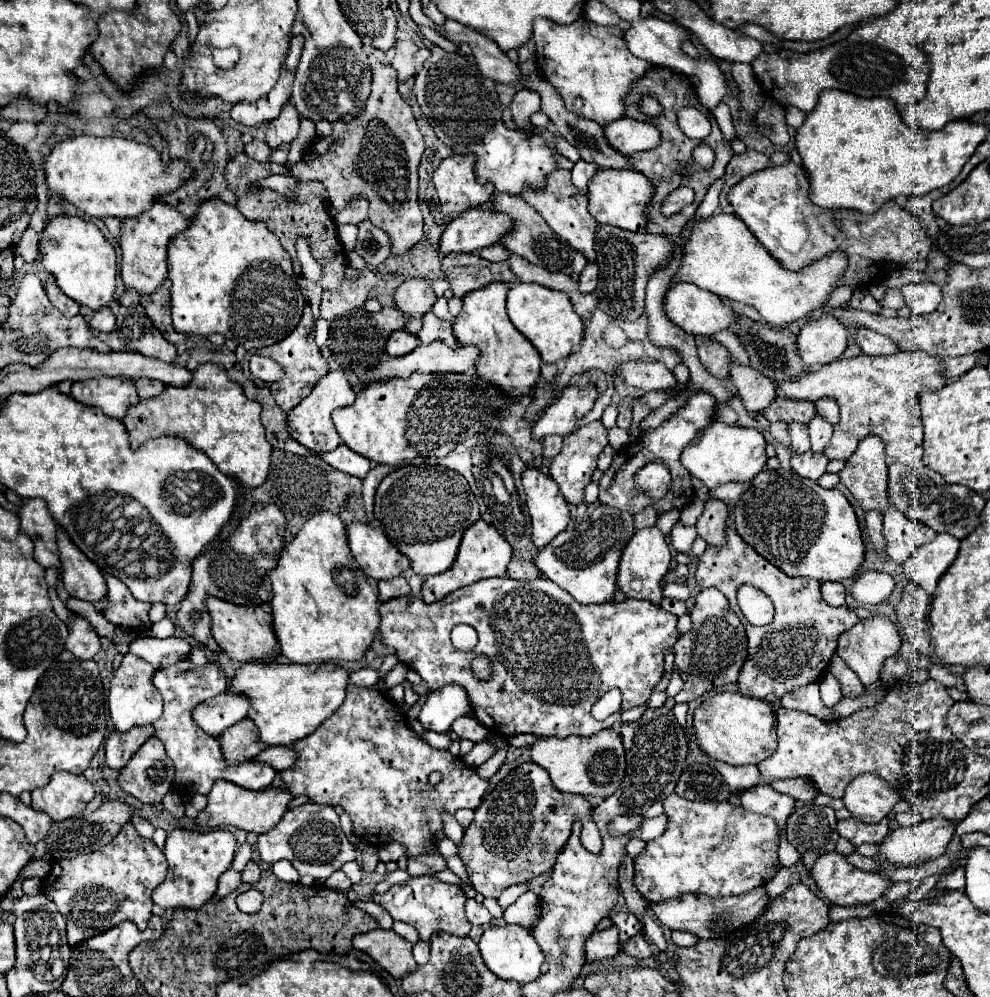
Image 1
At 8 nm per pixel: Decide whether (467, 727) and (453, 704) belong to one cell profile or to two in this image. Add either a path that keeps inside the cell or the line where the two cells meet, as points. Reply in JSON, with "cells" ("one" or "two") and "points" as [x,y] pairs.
{"cells":"two","points":[[450,730],[451,726],[453,725],[453,722],[455,722],[457,718],[465,716],[469,717]]}

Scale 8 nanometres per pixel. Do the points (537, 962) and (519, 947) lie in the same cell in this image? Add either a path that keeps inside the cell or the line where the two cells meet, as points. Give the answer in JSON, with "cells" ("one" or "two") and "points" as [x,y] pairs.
{"cells":"one","points":[[516,961]]}

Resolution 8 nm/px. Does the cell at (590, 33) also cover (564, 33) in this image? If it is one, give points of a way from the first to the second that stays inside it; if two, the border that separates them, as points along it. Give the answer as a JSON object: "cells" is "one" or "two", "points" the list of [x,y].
{"cells":"one","points":[[577,31]]}

